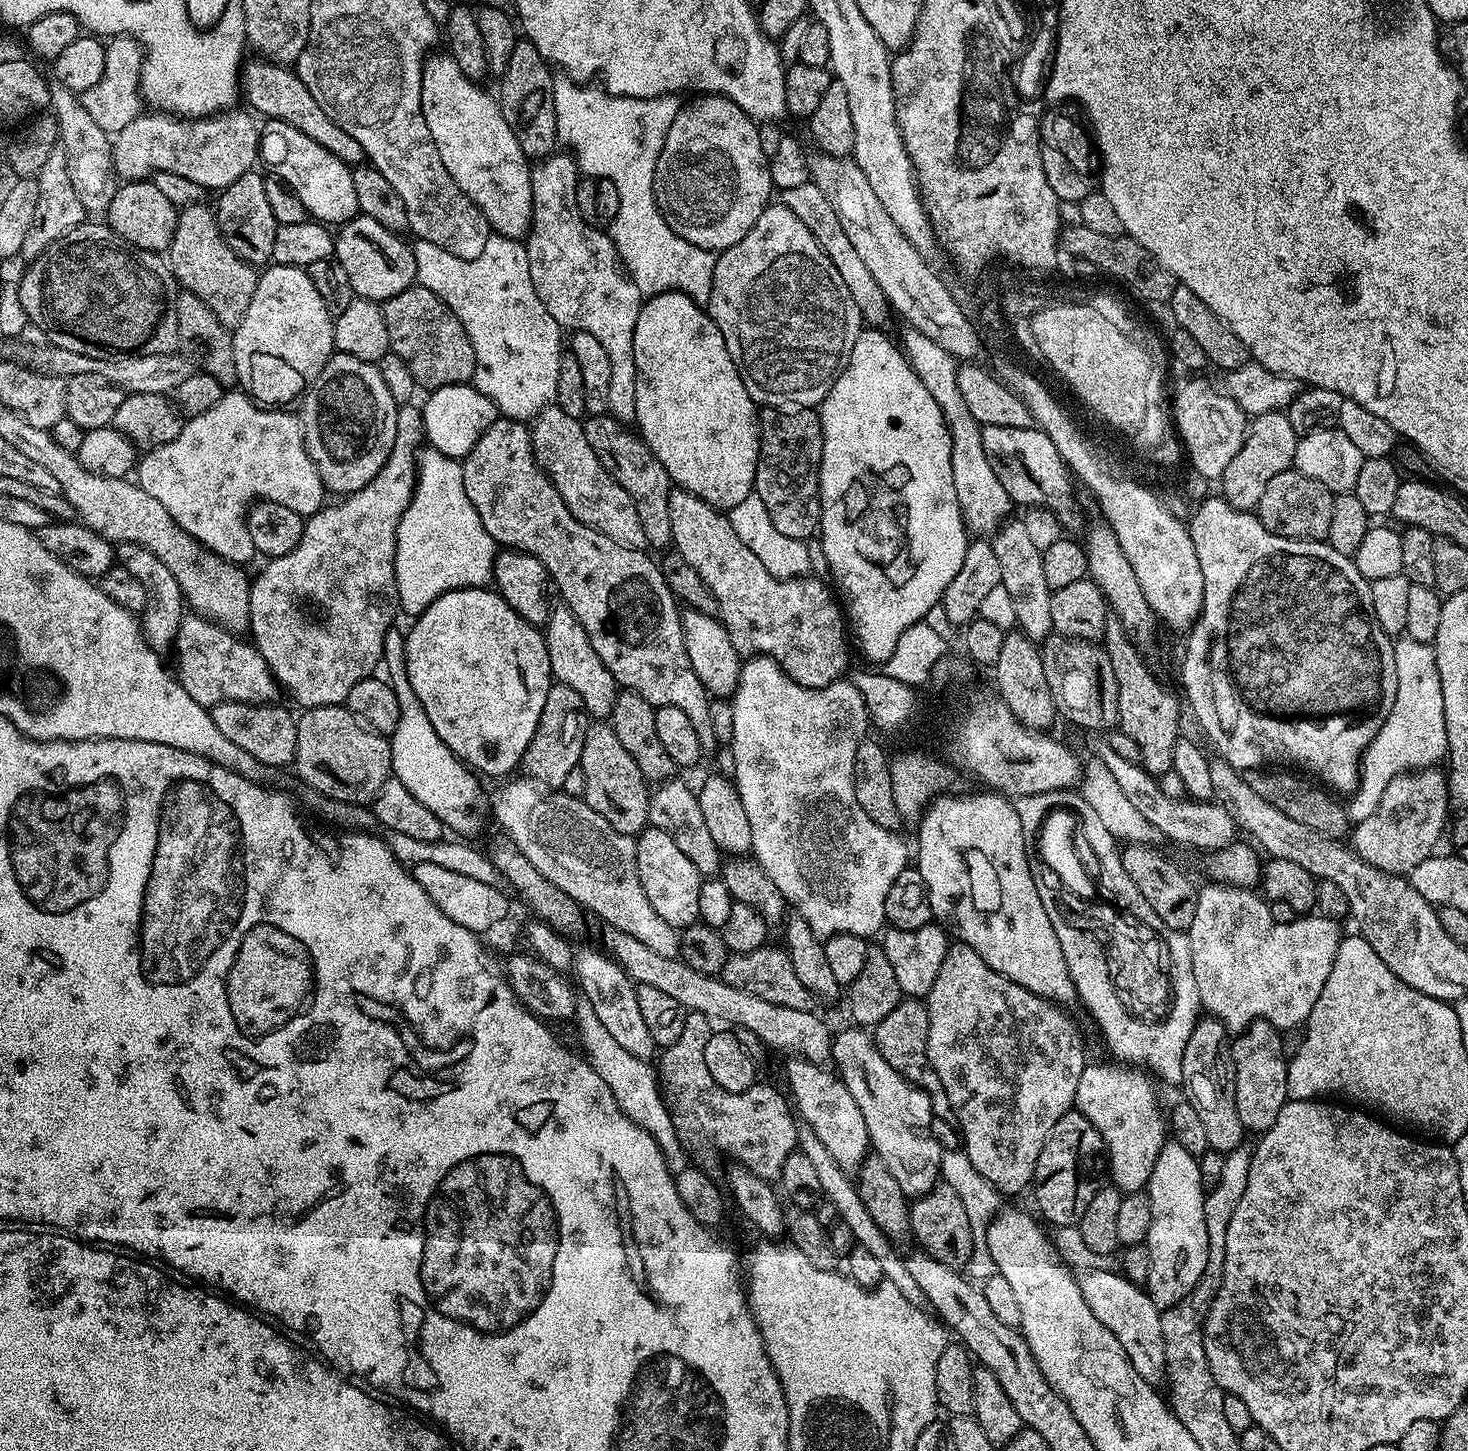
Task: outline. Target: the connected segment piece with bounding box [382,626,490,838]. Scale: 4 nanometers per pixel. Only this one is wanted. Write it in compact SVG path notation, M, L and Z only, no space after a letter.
M393 626L384 638L383 671L386 679L392 685L394 694L398 694L398 726L390 734L392 746L392 776L430 814L440 819L449 833L460 838L472 838L484 827L490 824L490 800L484 797L484 788L480 785L481 777L473 769L469 768L463 760L459 760L455 754L438 738L434 726L430 726L430 718L426 718L426 710L422 710L422 702L418 702L418 694L414 694L414 686L410 686L406 674L406 650L404 649L405 633L399 632L399 627Z

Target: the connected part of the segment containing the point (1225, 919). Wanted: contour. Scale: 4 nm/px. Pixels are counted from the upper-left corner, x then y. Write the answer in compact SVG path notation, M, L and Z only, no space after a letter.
M1208 882L1198 891L1198 911L1186 929L1200 1007L1207 1015L1221 1020L1232 1034L1243 1032L1256 1020L1265 1020L1281 1030L1299 1029L1307 1021L1310 1010L1314 1010L1326 978L1330 978L1330 966L1334 966L1342 939L1341 925L1319 914L1304 914L1289 924L1274 922L1270 918L1269 901L1256 894L1232 884Z

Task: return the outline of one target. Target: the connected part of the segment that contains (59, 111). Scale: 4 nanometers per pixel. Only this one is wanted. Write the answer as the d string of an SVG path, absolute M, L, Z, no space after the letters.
M53 83L51 89L50 112L55 117L59 128L59 143L68 159L70 182L74 182L74 191L78 194L85 213L107 213L118 187L109 133L104 132L102 126L98 126L94 122L94 118L90 118L90 114L86 114L86 108L82 106L77 93L66 90L66 86L57 83Z

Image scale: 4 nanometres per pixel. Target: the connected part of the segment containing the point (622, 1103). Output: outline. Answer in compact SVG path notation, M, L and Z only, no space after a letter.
M586 1002L577 1003L574 1020L575 1023L580 1023L580 1040L584 1043L582 1052L586 1057L586 1063L596 1071L598 1078L602 1078L602 1082L606 1082L606 1086L610 1086L610 1090L614 1094L614 1102L618 1102L620 1109L658 1142L658 1146L666 1158L669 1172L673 1174L680 1172L689 1163L688 1156L684 1153L685 1145L674 1126L672 1113L662 1095L662 1088L653 1067L651 1070L647 1061L630 1054L630 1050L626 1050L626 1046L621 1046L606 1031L606 1026L602 1026L598 1014L594 1014L594 1006L590 1006Z

